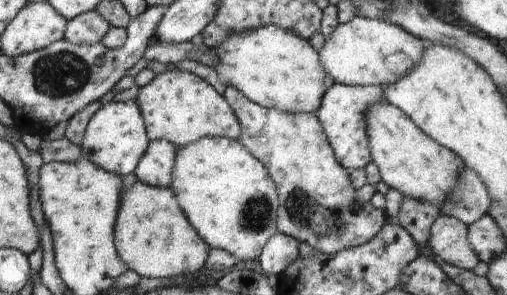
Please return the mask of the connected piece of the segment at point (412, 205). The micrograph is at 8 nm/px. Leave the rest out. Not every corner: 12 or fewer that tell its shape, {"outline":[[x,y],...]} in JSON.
{"outline":[[404,197],[396,223],[429,247],[437,205]]}

